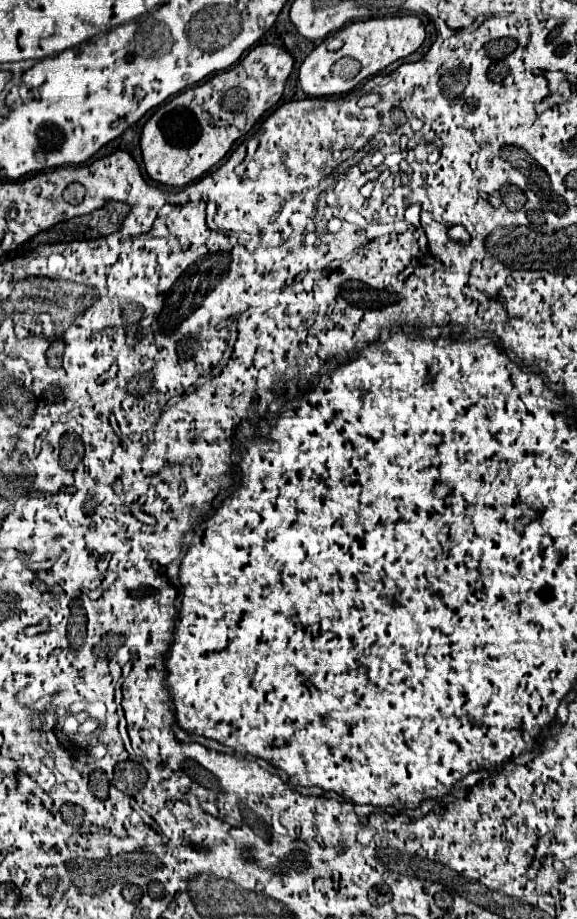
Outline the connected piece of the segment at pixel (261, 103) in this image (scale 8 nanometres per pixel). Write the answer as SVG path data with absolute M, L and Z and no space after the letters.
M258 45L252 51L248 51L248 55L232 69L212 75L208 81L182 91L172 101L158 107L156 113L146 121L142 129L142 139L140 139L140 149L142 149L146 173L150 175L150 179L162 185L180 189L200 179L204 173L208 173L208 169L220 163L222 157L230 151L232 143L244 137L246 133L250 133L250 129L260 121L260 117L268 113L280 101L286 79L290 77L292 65L294 65L294 59L290 57L286 49L276 45Z

